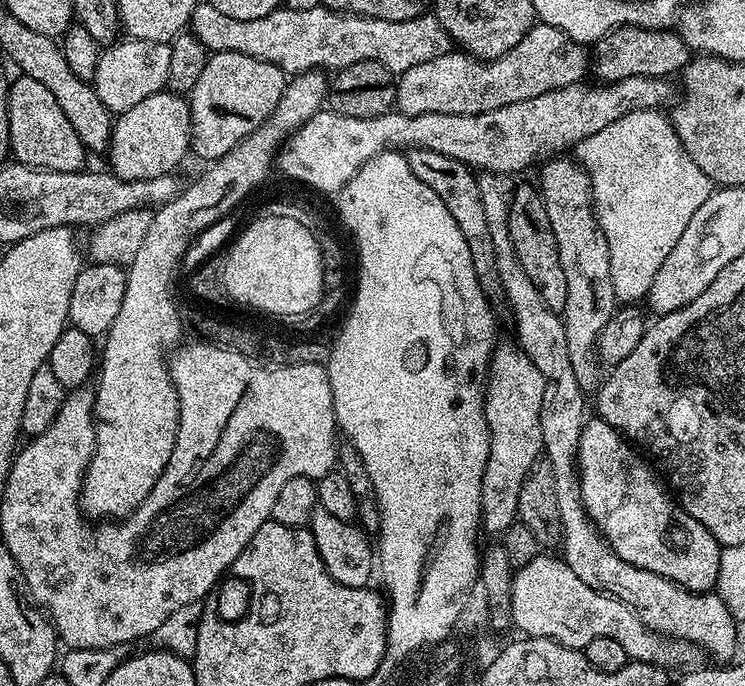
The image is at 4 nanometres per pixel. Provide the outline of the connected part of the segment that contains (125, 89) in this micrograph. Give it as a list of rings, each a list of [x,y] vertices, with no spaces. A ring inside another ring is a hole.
[[[131,38],[122,40],[101,51],[100,61],[90,81],[98,98],[102,98],[108,111],[113,114],[130,110],[130,106],[138,106],[138,102],[142,102],[142,98],[150,98],[150,94],[165,91],[170,70],[172,49],[167,43]]]

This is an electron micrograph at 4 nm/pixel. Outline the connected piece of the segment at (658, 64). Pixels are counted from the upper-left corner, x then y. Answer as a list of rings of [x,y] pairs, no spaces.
[[[623,24],[606,33],[594,45],[594,55],[590,64],[594,69],[595,79],[600,82],[611,82],[635,76],[671,77],[671,72],[679,73],[690,59],[690,50],[680,36],[679,31],[666,28],[639,28]]]

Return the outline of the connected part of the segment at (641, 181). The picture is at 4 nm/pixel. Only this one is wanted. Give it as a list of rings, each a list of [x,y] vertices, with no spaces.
[[[657,109],[627,112],[618,122],[610,122],[610,126],[598,130],[598,134],[590,134],[574,149],[575,159],[587,170],[592,183],[592,207],[596,209],[612,255],[614,294],[624,306],[635,305],[647,297],[654,274],[658,274],[662,262],[666,262],[666,254],[674,250],[678,238],[682,238],[682,230],[686,230],[690,218],[694,218],[694,210],[698,210],[714,190],[712,181],[694,166],[690,154],[686,154],[671,119],[662,115]]]

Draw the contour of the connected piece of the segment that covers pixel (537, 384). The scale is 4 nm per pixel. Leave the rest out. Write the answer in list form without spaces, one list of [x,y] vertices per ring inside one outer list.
[[[515,342],[497,343],[492,349],[492,360],[488,364],[488,379],[484,385],[484,413],[488,427],[488,461],[482,474],[482,498],[480,499],[480,522],[483,531],[502,534],[517,523],[518,493],[522,490],[522,482],[526,482],[526,474],[541,459],[544,451],[542,442],[542,394],[544,379],[538,366],[530,362],[530,358]]]

